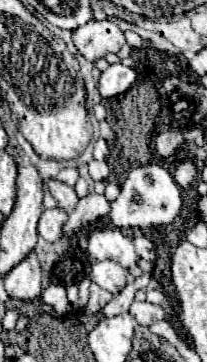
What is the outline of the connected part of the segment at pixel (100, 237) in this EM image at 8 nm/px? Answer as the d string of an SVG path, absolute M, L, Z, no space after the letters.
M95 230L89 236L87 246L89 258L97 260L113 260L123 268L131 268L137 264L137 252L133 248L133 238L121 234L121 230Z

